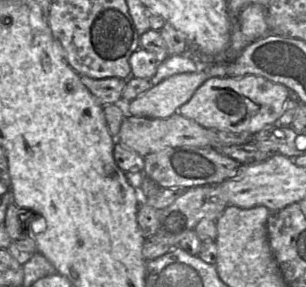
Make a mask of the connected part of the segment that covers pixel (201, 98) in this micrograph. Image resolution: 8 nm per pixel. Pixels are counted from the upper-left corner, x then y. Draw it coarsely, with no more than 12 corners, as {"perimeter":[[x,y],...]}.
{"perimeter":[[214,77],[178,113],[255,134],[277,122],[286,86]]}

